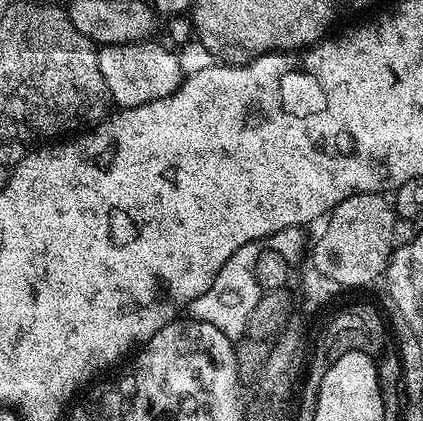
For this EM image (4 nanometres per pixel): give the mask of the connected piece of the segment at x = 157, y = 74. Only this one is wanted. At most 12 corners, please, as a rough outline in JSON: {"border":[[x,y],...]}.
{"border":[[155,40],[99,46],[101,77],[128,110],[177,92],[178,53]]}

